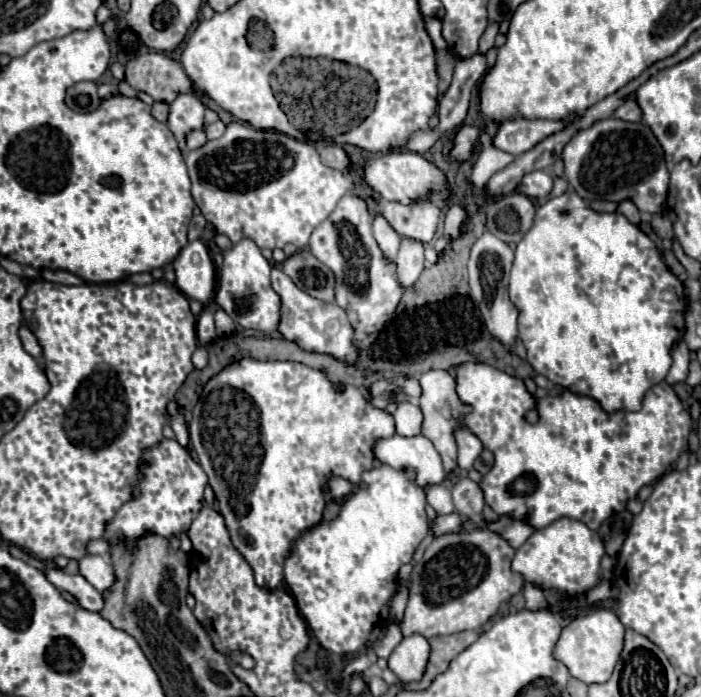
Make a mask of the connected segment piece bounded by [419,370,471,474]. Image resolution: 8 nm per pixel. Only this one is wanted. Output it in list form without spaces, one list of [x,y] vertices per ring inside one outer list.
[[[429,370],[425,372],[421,378],[421,398],[419,398],[419,406],[423,412],[423,430],[421,434],[425,438],[429,438],[435,446],[435,450],[441,454],[443,458],[443,466],[445,472],[449,474],[451,470],[457,468],[457,444],[455,444],[455,430],[461,426],[461,418],[465,414],[469,414],[471,406],[465,406],[457,392],[455,392],[455,378],[447,372],[447,370]]]

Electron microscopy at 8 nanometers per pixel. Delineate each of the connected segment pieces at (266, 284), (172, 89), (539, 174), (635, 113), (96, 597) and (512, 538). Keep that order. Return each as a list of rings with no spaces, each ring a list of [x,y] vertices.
[[[241,240],[231,250],[223,254],[223,268],[219,276],[219,288],[215,294],[215,302],[241,326],[259,330],[263,334],[271,334],[277,330],[277,322],[281,320],[281,298],[271,288],[269,272],[271,266],[263,258],[261,250],[253,240]]]
[[[147,52],[133,58],[125,66],[125,80],[135,88],[147,92],[153,100],[173,102],[179,92],[191,92],[191,80],[181,64],[163,52]]]
[[[537,170],[533,174],[527,174],[521,180],[517,190],[529,198],[545,198],[545,196],[549,196],[551,188],[553,188],[553,176],[549,172]]]
[[[627,98],[615,112],[613,112],[615,118],[621,118],[621,120],[627,120],[627,122],[637,122],[641,120],[641,108],[637,106],[637,102],[633,98]]]
[[[52,567],[47,570],[47,578],[51,584],[55,584],[61,590],[67,590],[83,608],[99,612],[103,608],[103,596],[81,576],[81,574],[65,574],[63,570]]]
[[[499,516],[495,522],[485,522],[485,528],[501,534],[501,538],[505,538],[513,548],[523,546],[525,540],[535,532],[535,528],[529,526],[529,522],[515,520],[509,516]]]

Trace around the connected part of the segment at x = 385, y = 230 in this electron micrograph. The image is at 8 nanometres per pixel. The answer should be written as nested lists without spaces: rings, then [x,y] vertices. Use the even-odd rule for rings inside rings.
[[[379,214],[375,220],[373,220],[373,236],[381,248],[381,252],[385,254],[385,258],[389,262],[393,262],[397,258],[397,250],[399,250],[399,244],[401,244],[401,238],[399,234],[387,224],[387,220]]]

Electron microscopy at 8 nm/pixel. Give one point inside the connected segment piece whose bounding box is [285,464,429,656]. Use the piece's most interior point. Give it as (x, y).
(342, 574)

